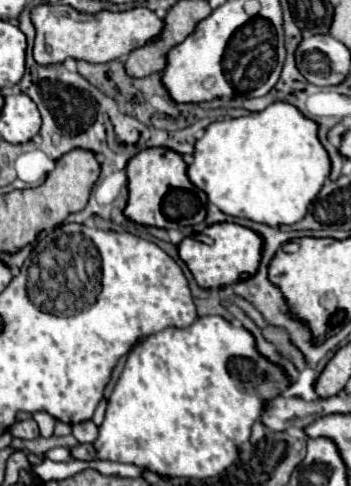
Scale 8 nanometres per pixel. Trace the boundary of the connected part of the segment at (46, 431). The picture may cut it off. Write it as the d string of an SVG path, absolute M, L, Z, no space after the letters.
M34 413L34 421L38 423L42 437L52 437L54 435L56 419L52 415L48 415L48 413Z

